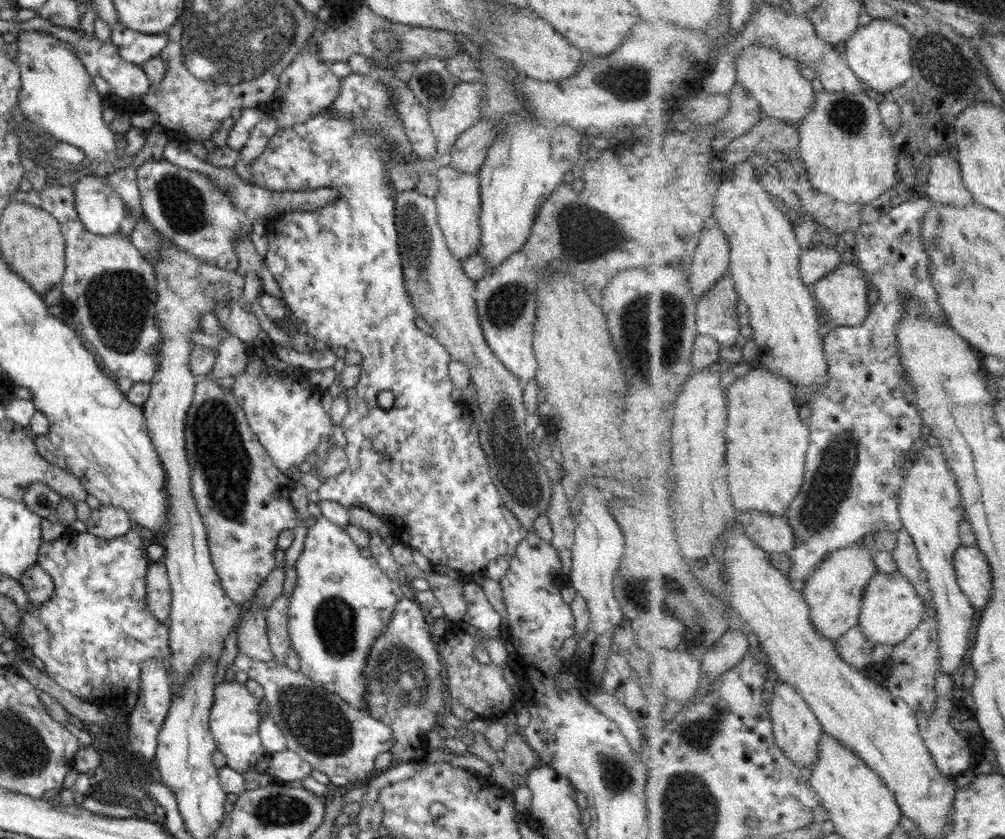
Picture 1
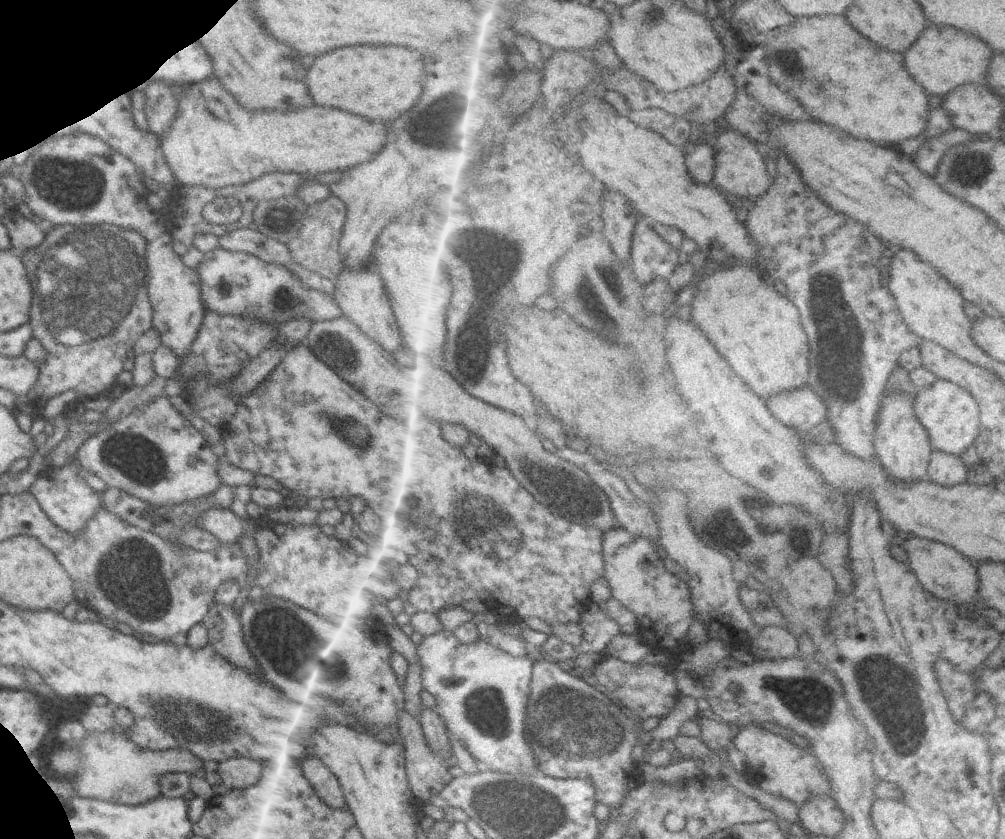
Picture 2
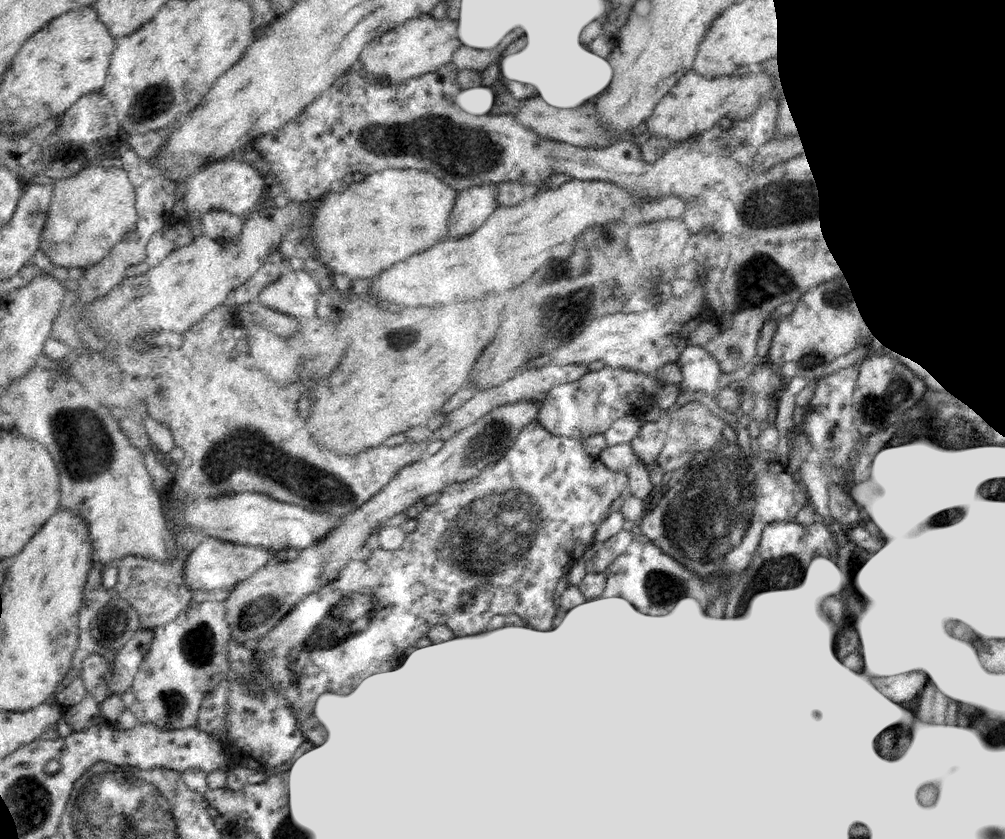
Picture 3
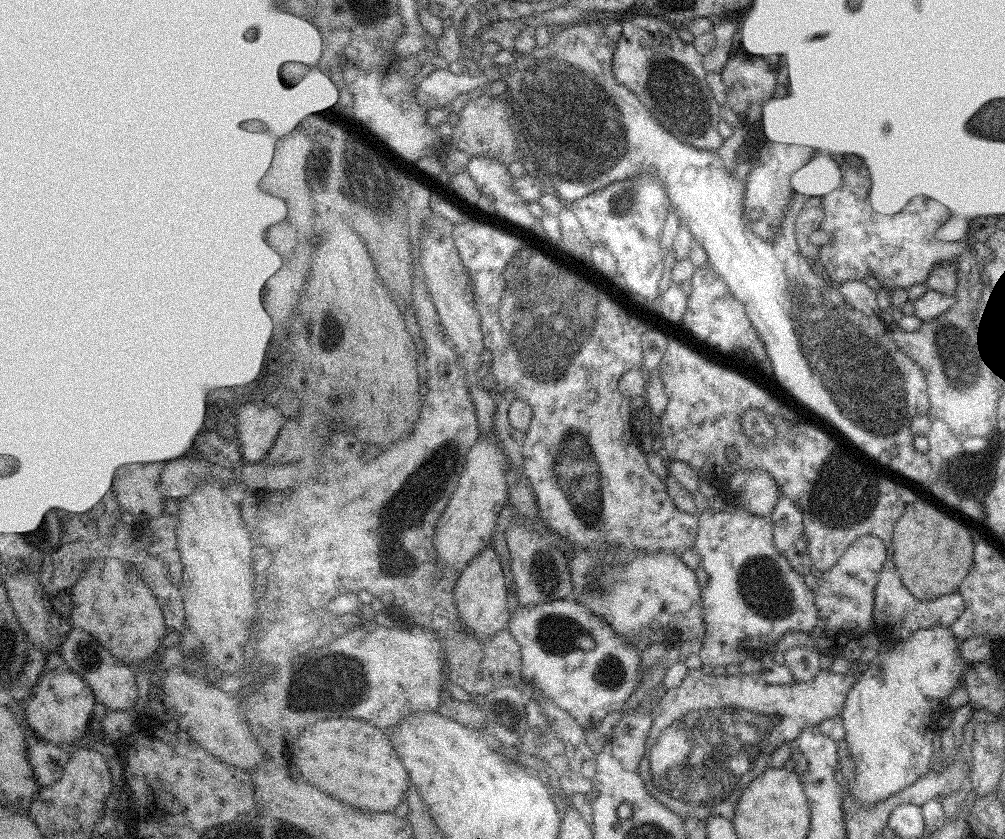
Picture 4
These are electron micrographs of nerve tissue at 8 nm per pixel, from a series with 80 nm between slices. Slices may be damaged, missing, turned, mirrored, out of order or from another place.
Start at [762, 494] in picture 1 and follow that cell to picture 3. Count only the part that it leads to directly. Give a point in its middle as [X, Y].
[395, 211]

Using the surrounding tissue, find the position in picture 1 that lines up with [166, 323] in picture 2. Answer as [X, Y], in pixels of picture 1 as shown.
[280, 107]

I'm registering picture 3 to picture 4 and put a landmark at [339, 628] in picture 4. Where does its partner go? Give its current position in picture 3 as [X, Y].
[136, 440]

